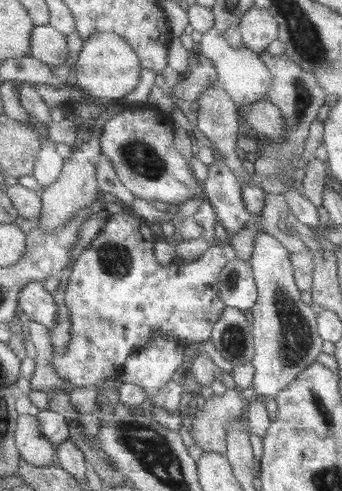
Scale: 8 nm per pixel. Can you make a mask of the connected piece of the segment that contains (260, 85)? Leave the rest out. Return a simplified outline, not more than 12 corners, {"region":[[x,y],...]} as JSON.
{"region":[[214,28],[196,37],[216,82],[238,108],[265,98],[258,53],[232,48]]}

